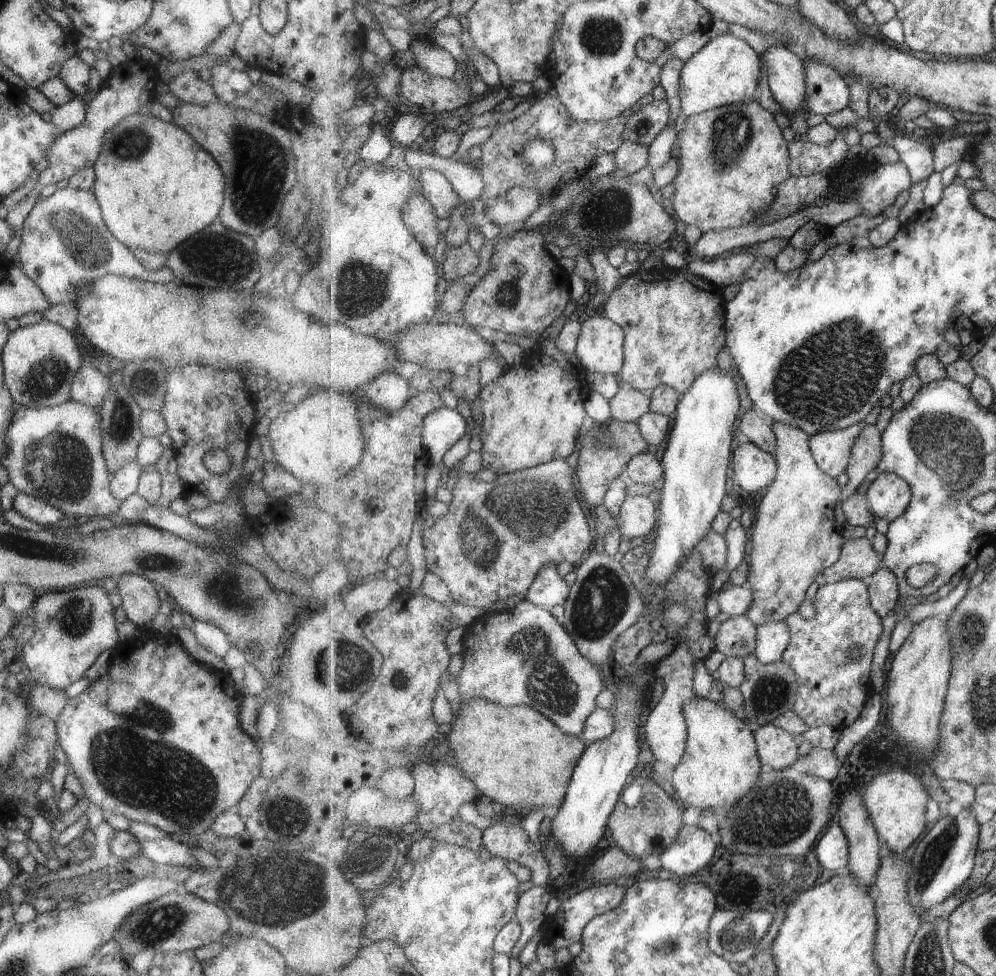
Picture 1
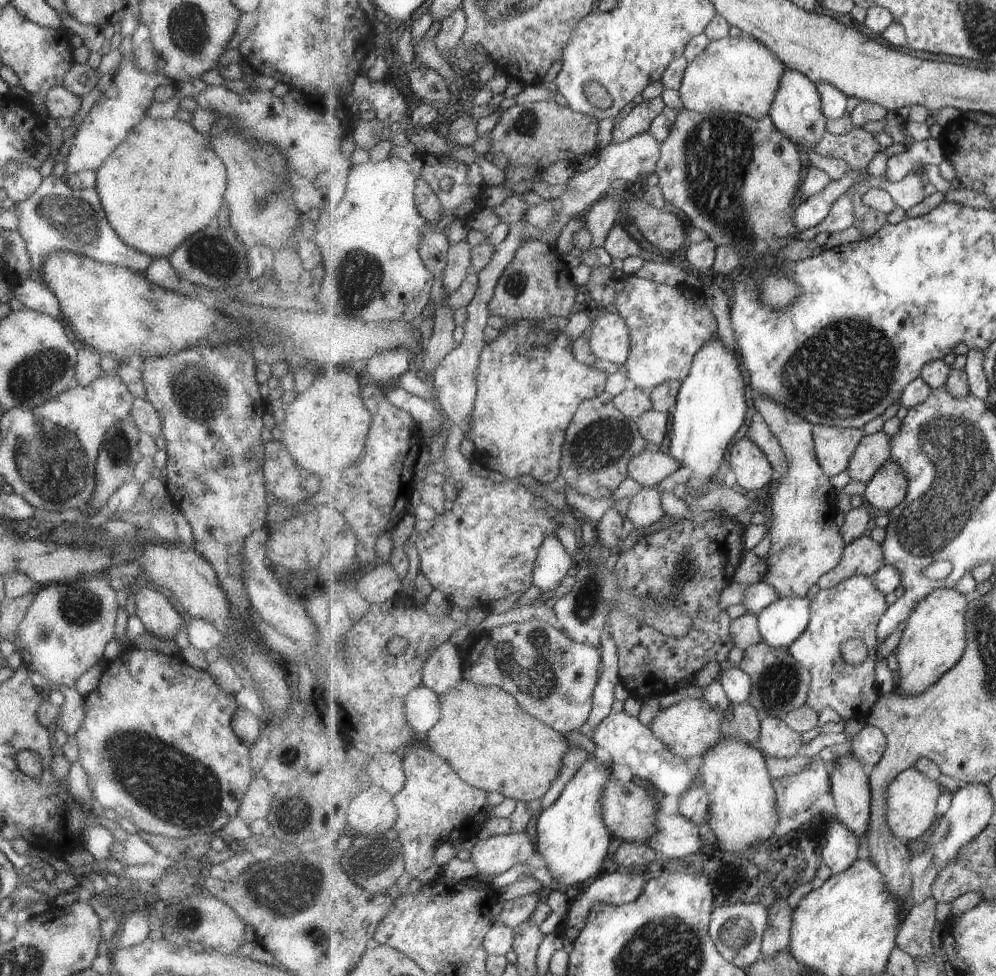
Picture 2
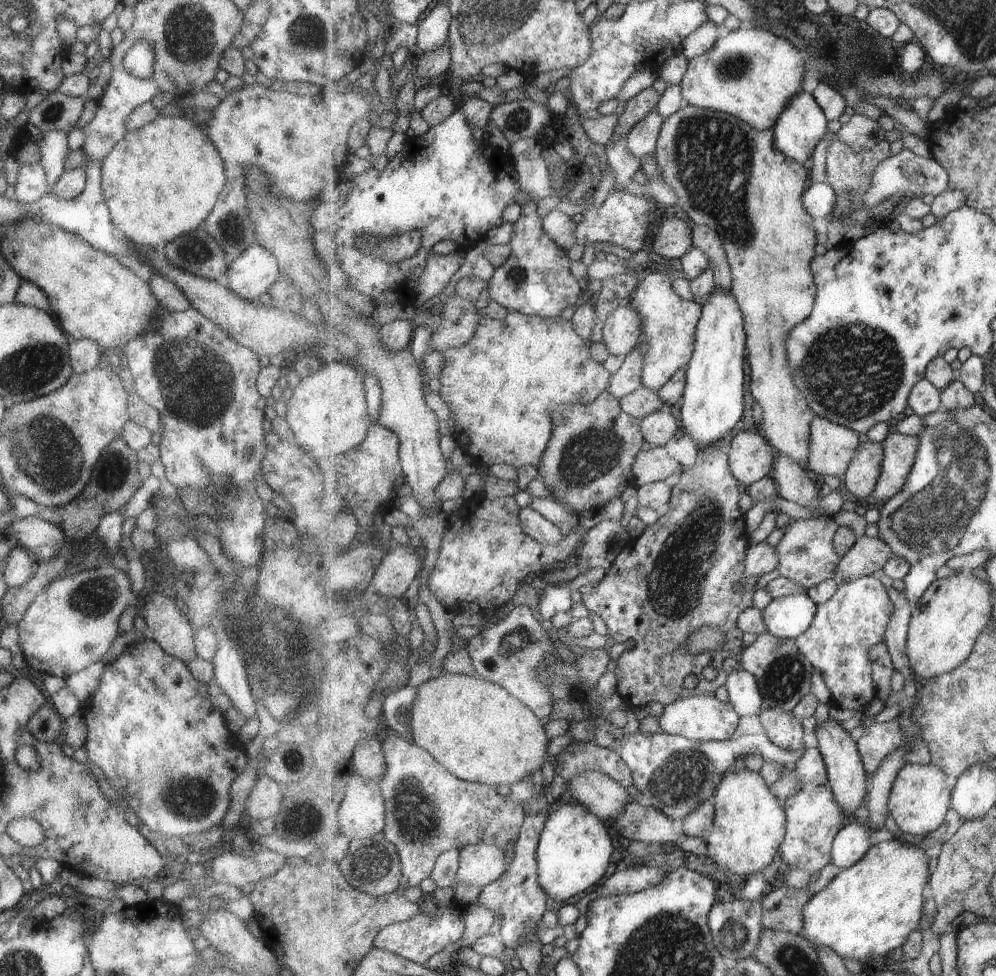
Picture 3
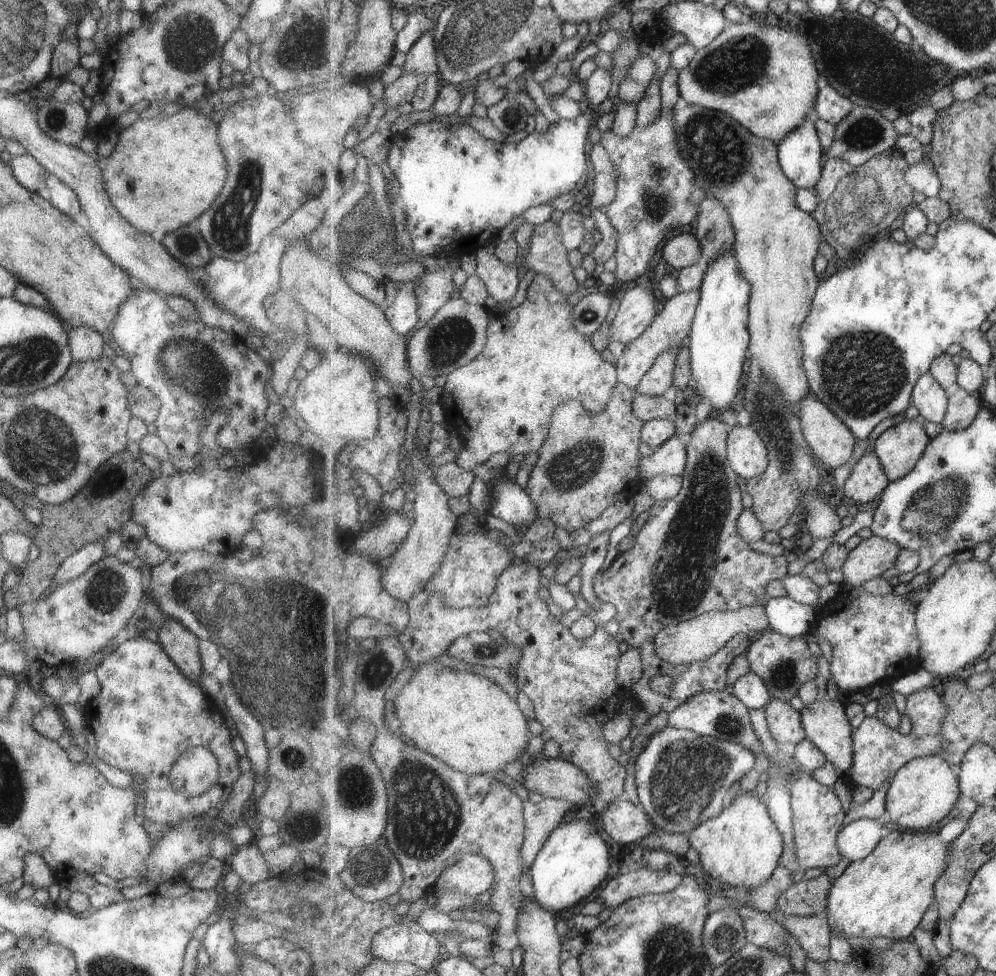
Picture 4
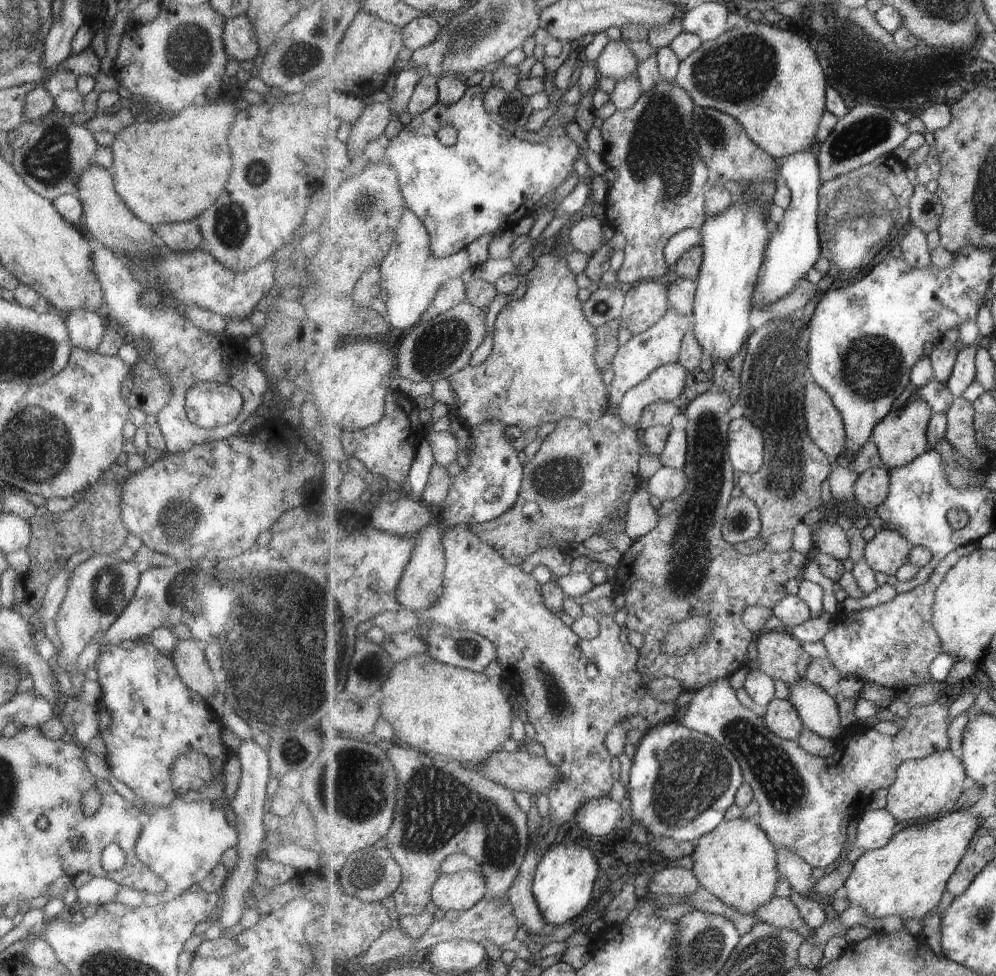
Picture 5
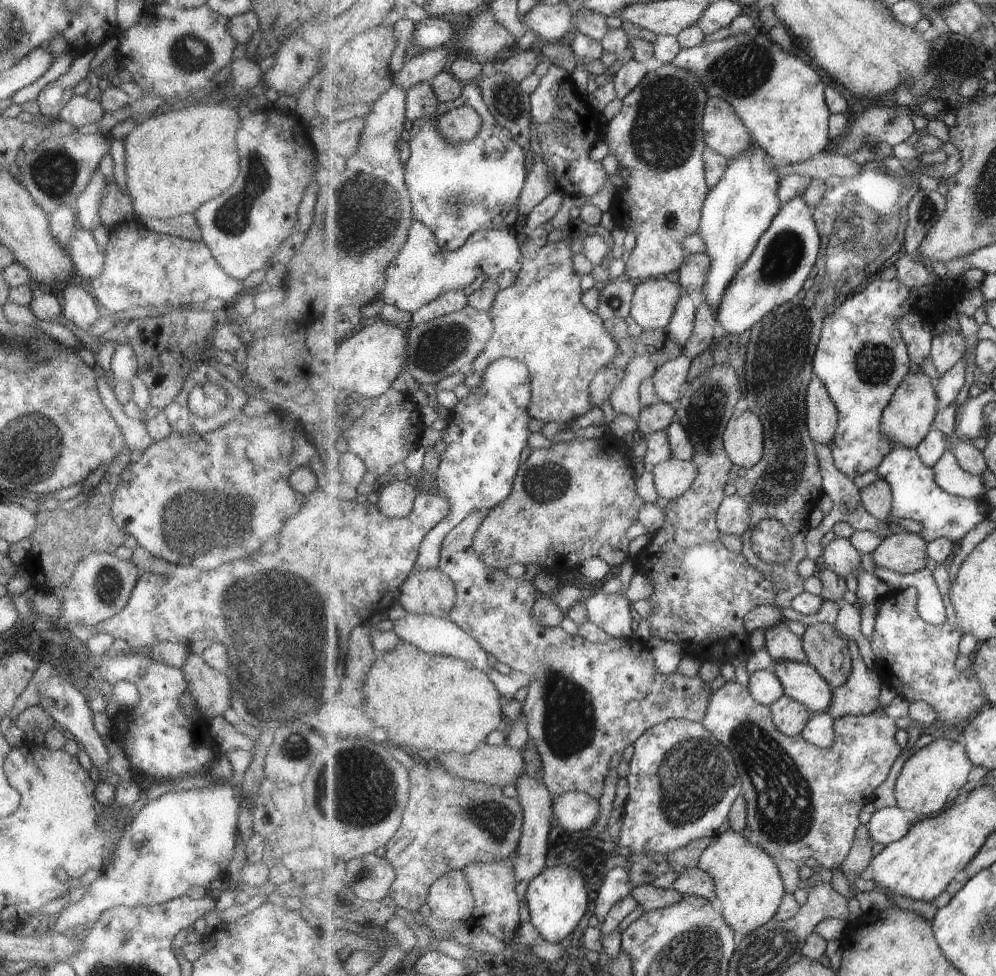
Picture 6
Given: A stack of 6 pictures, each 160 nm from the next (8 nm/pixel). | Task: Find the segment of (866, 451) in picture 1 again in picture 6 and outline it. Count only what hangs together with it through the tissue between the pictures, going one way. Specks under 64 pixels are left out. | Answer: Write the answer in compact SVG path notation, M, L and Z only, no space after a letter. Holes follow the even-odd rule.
M881 476L862 488L862 501L865 508L882 521L893 521L894 494L891 485Z

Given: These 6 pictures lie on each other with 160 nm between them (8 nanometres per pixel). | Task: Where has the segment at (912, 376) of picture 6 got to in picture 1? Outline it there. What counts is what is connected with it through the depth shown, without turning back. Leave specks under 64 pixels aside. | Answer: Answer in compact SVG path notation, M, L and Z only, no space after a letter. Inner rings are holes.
M879 472L865 495L870 511L877 519L889 522L908 511L912 496L911 485L894 472Z

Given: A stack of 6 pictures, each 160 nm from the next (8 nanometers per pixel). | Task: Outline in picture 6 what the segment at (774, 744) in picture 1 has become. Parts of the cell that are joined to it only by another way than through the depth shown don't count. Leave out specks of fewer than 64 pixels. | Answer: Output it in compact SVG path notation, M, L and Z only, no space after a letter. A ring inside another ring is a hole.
M783 695L770 706L774 723L787 735L795 736L810 722L813 712L793 697Z

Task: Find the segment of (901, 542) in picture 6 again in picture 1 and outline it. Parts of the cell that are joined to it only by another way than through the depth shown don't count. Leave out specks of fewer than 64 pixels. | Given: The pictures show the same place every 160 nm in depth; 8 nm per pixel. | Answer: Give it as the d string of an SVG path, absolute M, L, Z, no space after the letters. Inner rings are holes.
M869 538L846 540L842 548L842 558L833 567L821 572L816 583L822 587L845 579L867 578L881 569L883 560L883 554L877 552Z

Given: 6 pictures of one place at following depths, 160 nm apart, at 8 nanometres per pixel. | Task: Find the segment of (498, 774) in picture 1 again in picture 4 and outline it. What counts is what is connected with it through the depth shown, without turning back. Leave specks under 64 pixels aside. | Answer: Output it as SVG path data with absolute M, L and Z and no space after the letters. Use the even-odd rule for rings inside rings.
M437 662L422 663L418 667L416 674L408 680L398 697L392 699L396 707L396 716L400 721L399 734L407 742L423 748L425 752L435 754L443 762L467 774L496 775L503 772L507 764L521 758L521 755L527 752L527 744L535 736L529 732L528 718L521 712L516 698L509 696L507 690L485 676L453 670Z

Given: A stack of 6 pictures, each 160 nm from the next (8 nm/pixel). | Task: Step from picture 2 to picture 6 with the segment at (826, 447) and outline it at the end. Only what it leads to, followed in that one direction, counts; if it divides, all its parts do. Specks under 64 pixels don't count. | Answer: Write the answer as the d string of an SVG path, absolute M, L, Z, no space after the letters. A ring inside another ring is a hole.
M815 376L806 394L806 421L816 443L831 446L839 424L839 411L826 384Z

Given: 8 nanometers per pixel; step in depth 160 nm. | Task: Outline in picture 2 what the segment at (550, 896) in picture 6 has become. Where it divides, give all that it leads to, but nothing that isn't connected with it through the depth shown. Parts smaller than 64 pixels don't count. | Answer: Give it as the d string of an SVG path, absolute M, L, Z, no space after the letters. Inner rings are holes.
M589 756L556 803L538 816L535 846L544 858L554 883L578 888L583 882L599 876L611 846L611 834L604 820L602 800L604 788L612 779L613 766L613 762L601 763L594 756Z

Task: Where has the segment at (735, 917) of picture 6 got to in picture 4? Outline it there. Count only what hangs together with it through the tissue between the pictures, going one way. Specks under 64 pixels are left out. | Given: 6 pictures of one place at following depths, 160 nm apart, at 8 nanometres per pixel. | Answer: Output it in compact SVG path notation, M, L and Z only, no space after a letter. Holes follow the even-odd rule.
M740 790L733 801L725 802L719 816L699 824L687 836L690 846L699 854L705 873L740 891L750 892L763 886L774 876L785 854L785 834L781 834L777 820L773 820L767 804L754 790Z

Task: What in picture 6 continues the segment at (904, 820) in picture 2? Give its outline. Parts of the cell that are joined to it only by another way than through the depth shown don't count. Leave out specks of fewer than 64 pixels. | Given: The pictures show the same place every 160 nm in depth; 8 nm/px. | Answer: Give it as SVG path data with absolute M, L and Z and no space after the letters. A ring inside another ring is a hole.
M937 739L920 748L905 761L896 782L898 806L911 815L931 816L956 799L963 784L969 782L973 762L961 739Z

